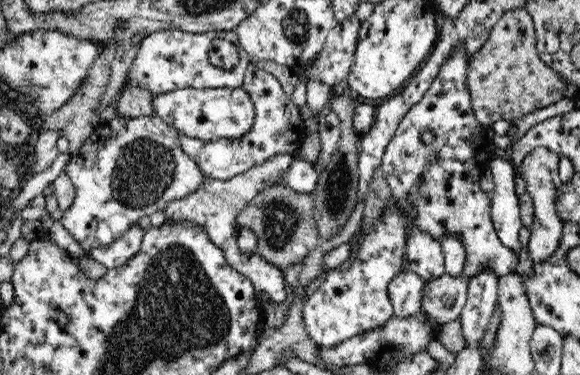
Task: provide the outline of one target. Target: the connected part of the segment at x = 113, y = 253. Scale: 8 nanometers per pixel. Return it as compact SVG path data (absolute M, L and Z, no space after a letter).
M138 224L130 226L122 237L108 245L92 248L88 254L98 263L106 265L108 270L121 267L140 251L144 233Z

